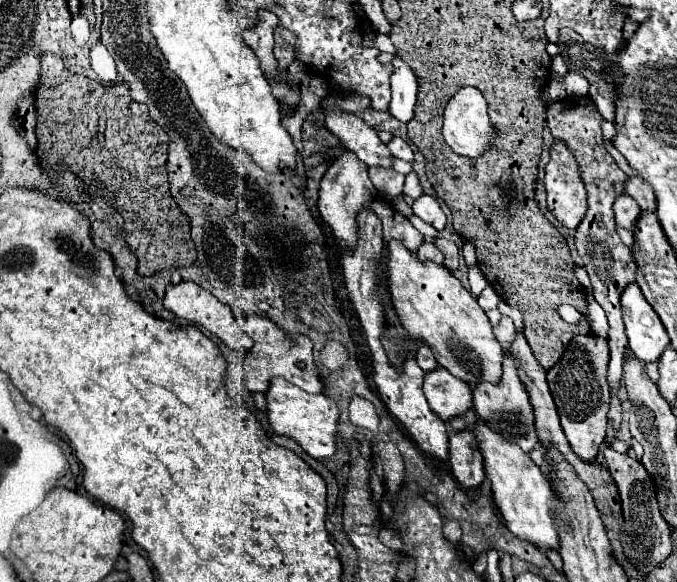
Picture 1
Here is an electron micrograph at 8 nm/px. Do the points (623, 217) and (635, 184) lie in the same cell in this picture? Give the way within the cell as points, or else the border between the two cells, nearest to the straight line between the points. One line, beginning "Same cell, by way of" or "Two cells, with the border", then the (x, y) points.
Two cells, with the border (624, 191), (627, 191), (627, 194), (629, 194), (629, 196), (632, 196), (637, 201), (637, 204), (639, 204), (642, 211)

